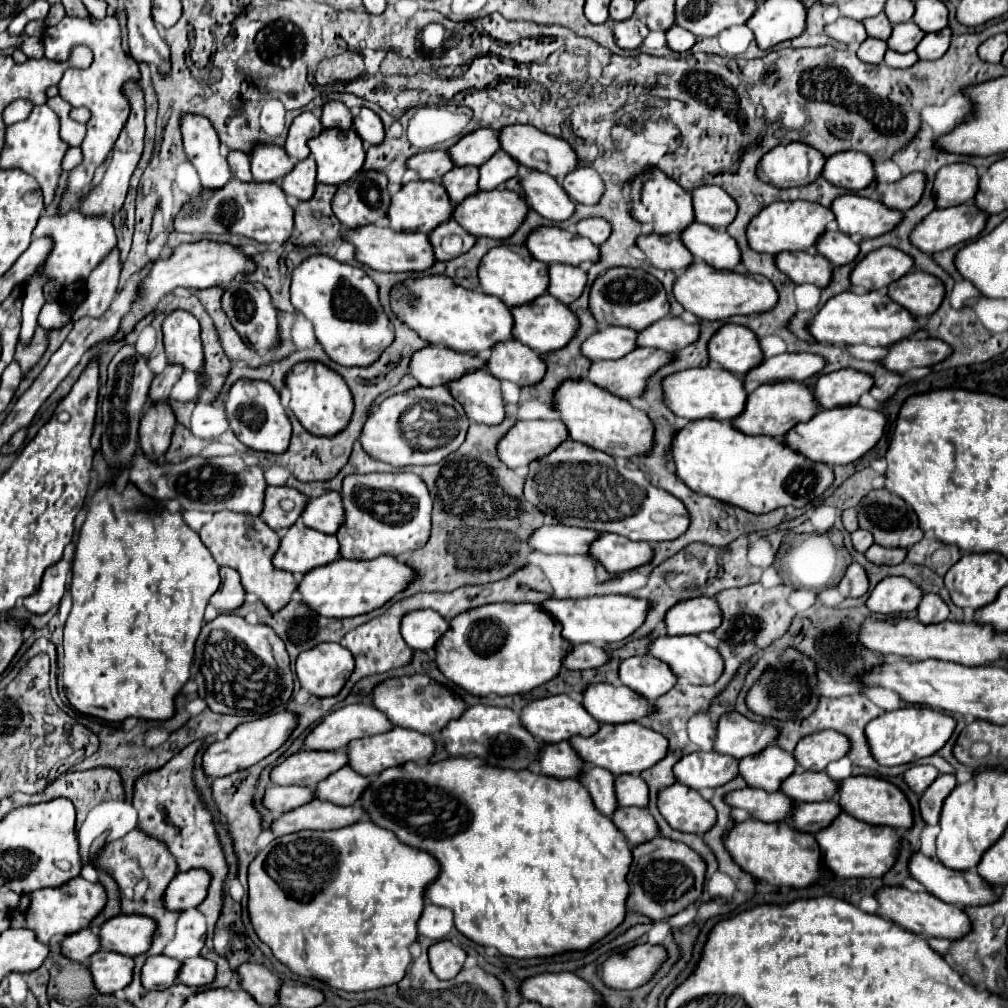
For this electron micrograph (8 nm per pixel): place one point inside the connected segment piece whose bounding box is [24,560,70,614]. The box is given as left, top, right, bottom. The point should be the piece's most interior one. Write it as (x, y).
(53, 586)

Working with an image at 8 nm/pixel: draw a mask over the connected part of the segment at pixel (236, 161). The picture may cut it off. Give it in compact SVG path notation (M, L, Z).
M230 152L228 154L228 164L232 174L242 180L242 182L250 182L252 180L252 172L250 172L250 158L244 152Z

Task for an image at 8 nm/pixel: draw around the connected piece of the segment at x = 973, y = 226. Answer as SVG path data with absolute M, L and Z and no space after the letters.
M974 202L938 208L914 228L910 240L914 246L922 248L922 252L934 254L976 238L986 228L986 222L988 214Z

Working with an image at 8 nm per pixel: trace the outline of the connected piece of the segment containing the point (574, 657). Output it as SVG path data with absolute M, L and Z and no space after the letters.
M578 644L574 650L566 656L564 668L568 670L588 670L588 668L600 668L610 662L610 654L594 644Z

